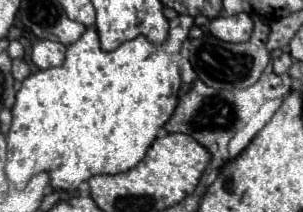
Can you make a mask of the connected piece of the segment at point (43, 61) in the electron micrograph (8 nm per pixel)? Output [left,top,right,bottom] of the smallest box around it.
[32,41,66,69]

